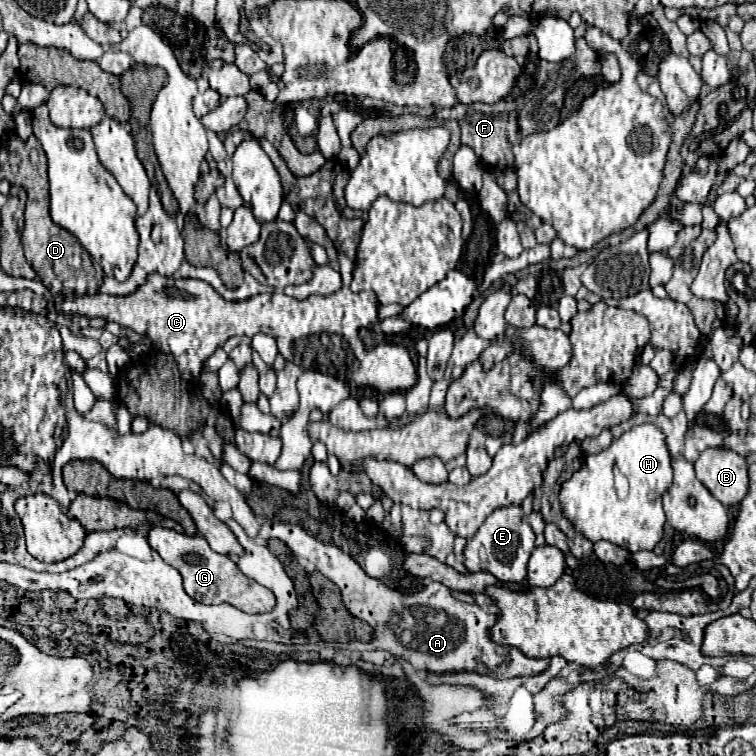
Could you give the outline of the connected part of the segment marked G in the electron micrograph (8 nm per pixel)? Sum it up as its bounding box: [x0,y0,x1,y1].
[149,526,275,614]

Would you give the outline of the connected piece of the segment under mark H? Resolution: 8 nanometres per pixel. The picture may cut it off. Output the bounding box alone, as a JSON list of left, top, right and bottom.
[559,424,673,552]

